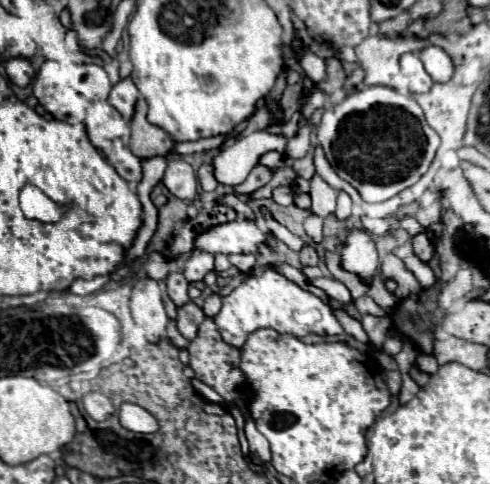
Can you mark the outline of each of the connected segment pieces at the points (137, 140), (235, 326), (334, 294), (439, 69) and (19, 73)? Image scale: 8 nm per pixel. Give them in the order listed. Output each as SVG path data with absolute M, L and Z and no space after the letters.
M140 97L136 103L136 113L134 113L132 123L130 123L130 129L132 129L130 151L138 159L152 159L158 155L166 157L172 153L174 141L160 127L146 121L146 109L148 109L148 105Z
M274 269L264 271L260 277L248 277L248 281L238 285L230 295L222 297L222 309L214 321L222 339L234 347L244 347L248 335L258 329L274 329L278 333L288 333L294 337L304 337L310 333L322 337L344 333L342 325L336 321L332 309L326 303L322 303L310 291L300 289L296 283L288 281Z
M320 277L320 279L312 279L312 283L320 289L324 289L328 293L328 297L336 299L340 305L348 305L352 303L352 295L348 291L348 287L336 279L326 279L326 277Z
M428 47L420 53L420 59L424 63L424 69L428 71L428 75L436 81L436 83L446 83L452 73L454 73L454 65L452 59L448 57L448 53L440 47Z
M28 59L6 61L6 75L18 87L28 87L36 77L36 73L34 73L34 69L32 69Z

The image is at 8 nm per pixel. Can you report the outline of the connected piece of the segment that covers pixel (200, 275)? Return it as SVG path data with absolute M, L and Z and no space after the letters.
M194 249L186 259L184 259L184 277L188 281L202 281L206 273L214 271L214 255Z

